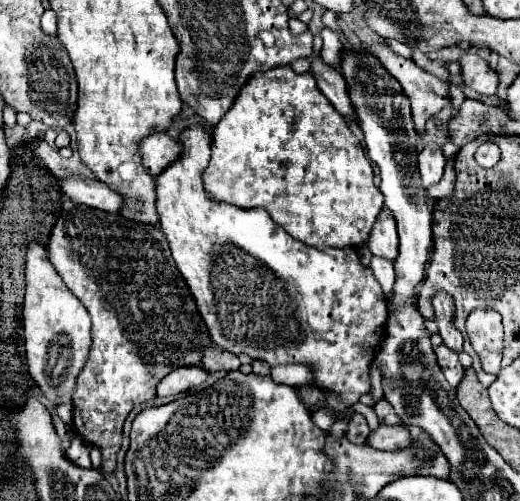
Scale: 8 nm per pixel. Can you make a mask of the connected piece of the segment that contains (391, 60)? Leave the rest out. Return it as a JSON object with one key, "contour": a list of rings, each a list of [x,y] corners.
{"contour":[[[374,44],[372,46],[372,52],[382,60],[384,68],[400,82],[400,86],[404,88],[406,96],[410,98],[410,104],[412,104],[412,118],[414,118],[414,124],[416,124],[416,132],[422,136],[424,134],[424,124],[430,116],[436,116],[442,108],[446,108],[450,104],[450,84],[424,72],[422,68],[418,68],[410,58],[402,58],[400,54],[392,52],[390,46],[386,44]]]}

